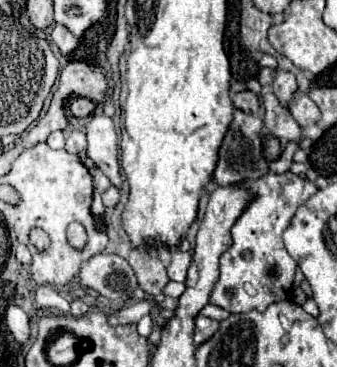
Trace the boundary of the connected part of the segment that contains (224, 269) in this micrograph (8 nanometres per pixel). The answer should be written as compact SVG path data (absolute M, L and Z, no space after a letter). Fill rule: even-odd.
M292 172L266 174L240 188L248 190L252 200L230 230L232 246L220 258L220 280L212 290L210 304L228 312L250 312L252 308L264 312L272 302L290 298L296 262L284 248L282 232L290 226L294 212L308 200L308 196L318 192L318 188L314 182Z

